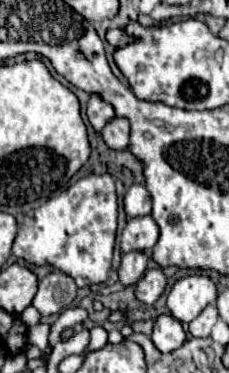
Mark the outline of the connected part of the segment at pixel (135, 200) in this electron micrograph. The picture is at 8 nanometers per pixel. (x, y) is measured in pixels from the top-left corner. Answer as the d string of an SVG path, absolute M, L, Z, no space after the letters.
M134 183L124 197L124 209L128 217L140 217L140 215L148 215L152 211L152 199L150 193L144 185Z

